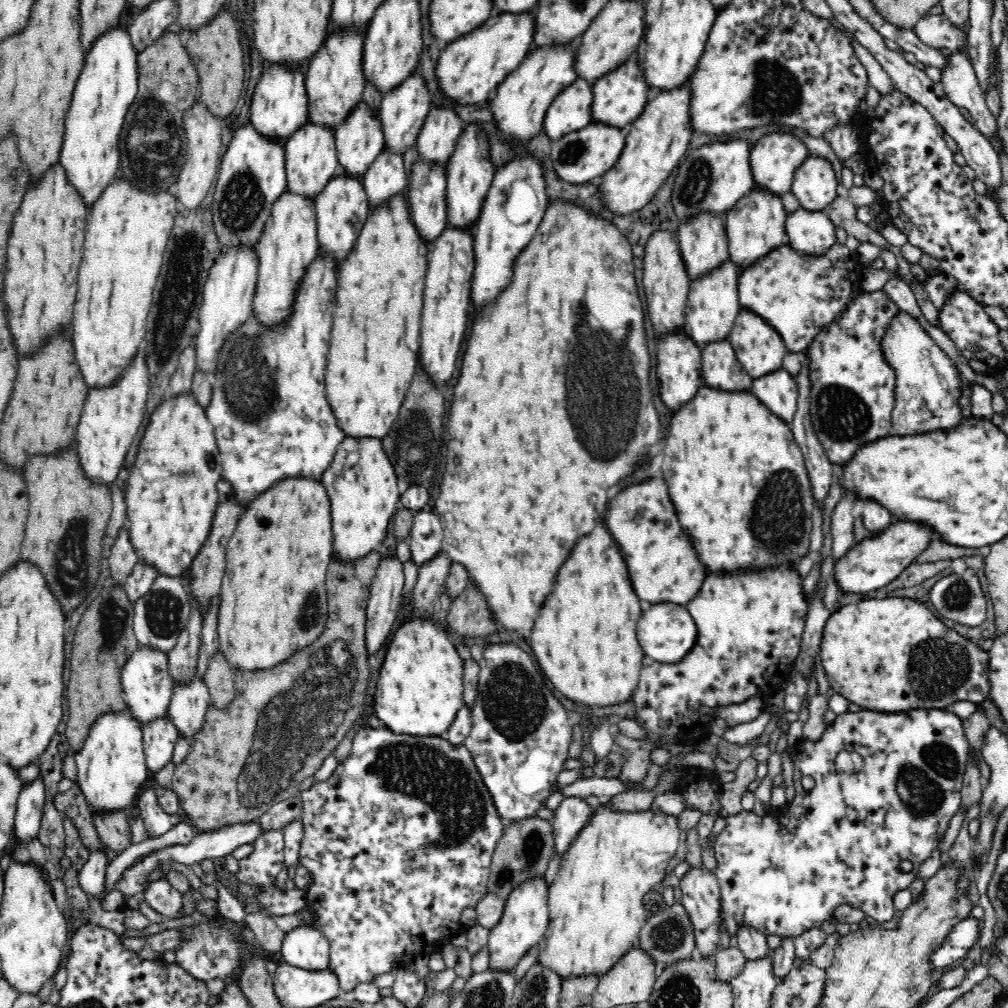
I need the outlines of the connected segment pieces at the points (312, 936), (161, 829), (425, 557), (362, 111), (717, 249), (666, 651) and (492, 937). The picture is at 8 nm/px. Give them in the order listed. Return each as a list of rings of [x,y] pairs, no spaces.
[[[313,926],[296,927],[286,933],[282,961],[309,971],[328,971],[330,946]]]
[[[146,789],[139,794],[138,816],[146,825],[148,840],[158,840],[164,838],[178,822],[187,822],[186,818],[178,815],[168,814],[162,809],[157,793],[151,789]]]
[[[429,510],[414,514],[411,536],[408,540],[410,546],[410,560],[414,562],[417,572],[424,565],[437,559],[443,552],[443,532],[440,519]]]
[[[362,102],[334,135],[340,173],[350,179],[362,180],[372,163],[384,151],[380,121]]]
[[[704,215],[680,225],[676,241],[691,282],[709,277],[729,260],[723,217]]]
[[[676,604],[650,606],[638,622],[638,640],[640,640],[646,656],[650,656],[652,660],[658,662],[682,660],[688,654],[688,650],[692,650],[692,646],[696,642],[694,636],[696,636],[696,624],[684,606],[676,606]]]
[[[542,879],[520,886],[507,898],[502,920],[489,932],[487,952],[490,971],[494,973],[514,972],[514,966],[544,938],[549,923],[548,895],[549,888]]]

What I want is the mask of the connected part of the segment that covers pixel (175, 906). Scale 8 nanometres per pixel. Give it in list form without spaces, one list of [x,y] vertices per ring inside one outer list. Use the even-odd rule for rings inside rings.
[[[166,876],[150,881],[143,895],[145,903],[165,919],[177,917],[182,909],[182,892],[174,888]]]

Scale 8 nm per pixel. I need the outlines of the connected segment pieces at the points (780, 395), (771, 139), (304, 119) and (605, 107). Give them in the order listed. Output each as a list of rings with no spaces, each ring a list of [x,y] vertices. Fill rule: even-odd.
[[[784,369],[761,379],[753,379],[750,394],[764,405],[772,416],[790,424],[797,410],[797,387],[792,375]]]
[[[770,134],[768,138],[762,138],[756,146],[752,146],[749,154],[755,188],[760,191],[768,191],[772,196],[778,198],[781,198],[783,194],[790,193],[795,172],[808,157],[806,147],[795,136]]]
[[[284,67],[265,68],[250,106],[249,123],[252,129],[264,137],[264,141],[272,141],[276,145],[286,145],[289,138],[298,130],[304,130],[308,123],[308,103],[304,88],[305,75],[300,71],[288,71]]]
[[[635,57],[630,58],[623,67],[596,81],[591,86],[591,91],[592,122],[598,126],[606,126],[619,132],[626,132],[629,126],[632,126],[639,119],[639,116],[645,111],[645,106],[651,99],[648,87],[646,87],[646,83],[642,79],[640,67],[636,65]]]

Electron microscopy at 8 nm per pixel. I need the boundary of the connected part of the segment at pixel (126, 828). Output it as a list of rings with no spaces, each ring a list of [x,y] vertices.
[[[116,814],[112,818],[94,818],[94,826],[98,829],[98,836],[106,845],[110,857],[124,854],[132,844],[132,828],[127,814]]]

